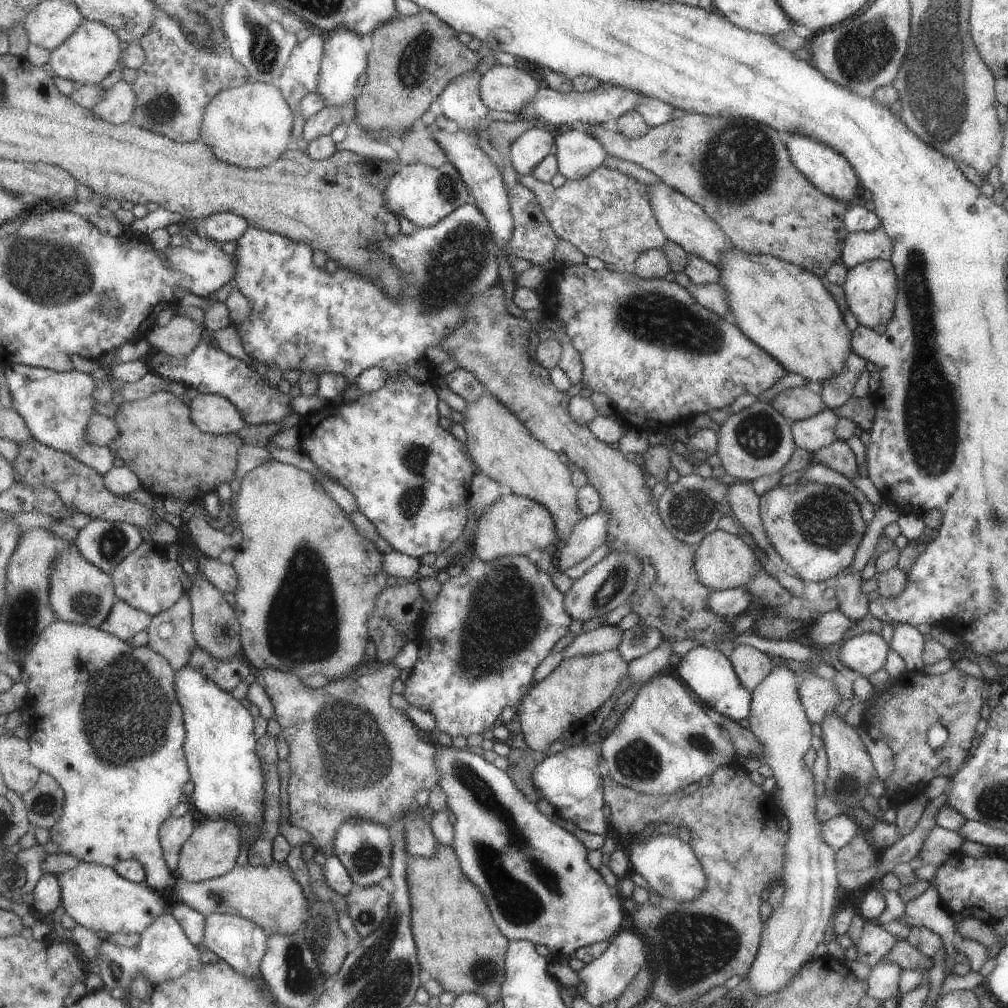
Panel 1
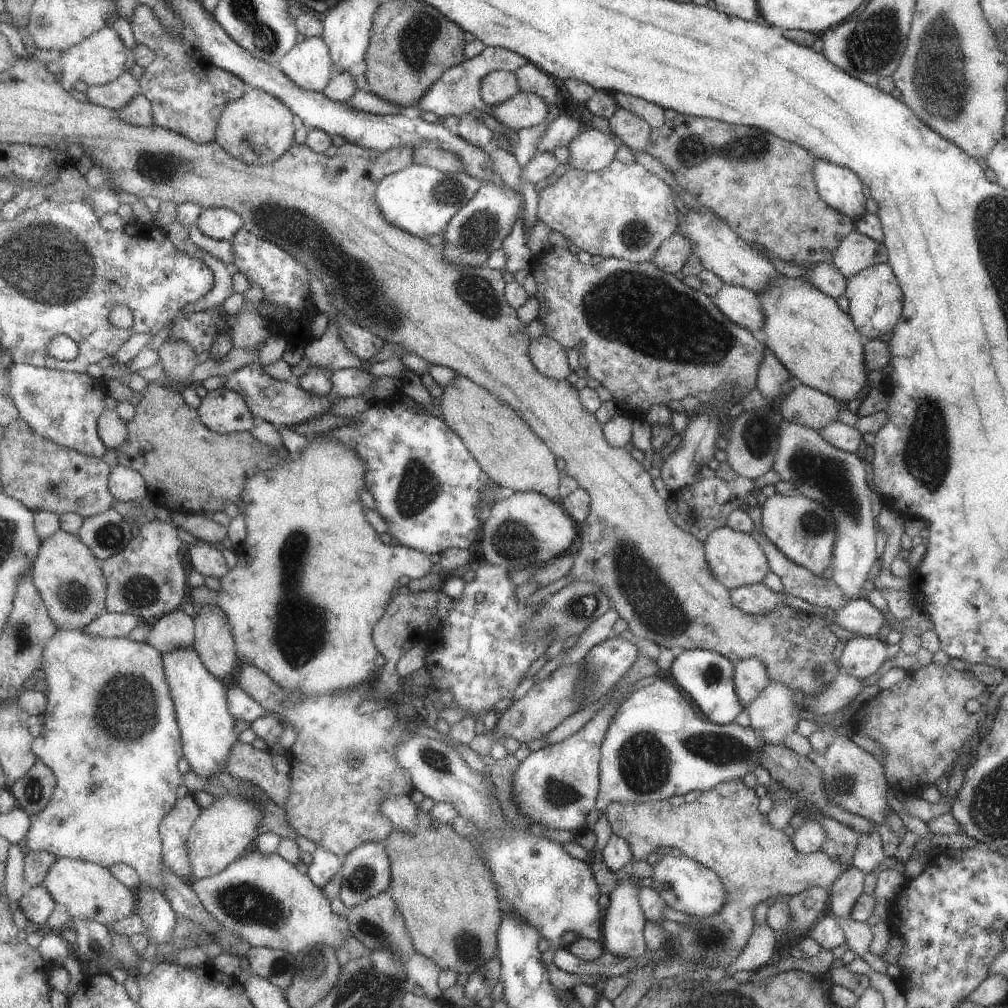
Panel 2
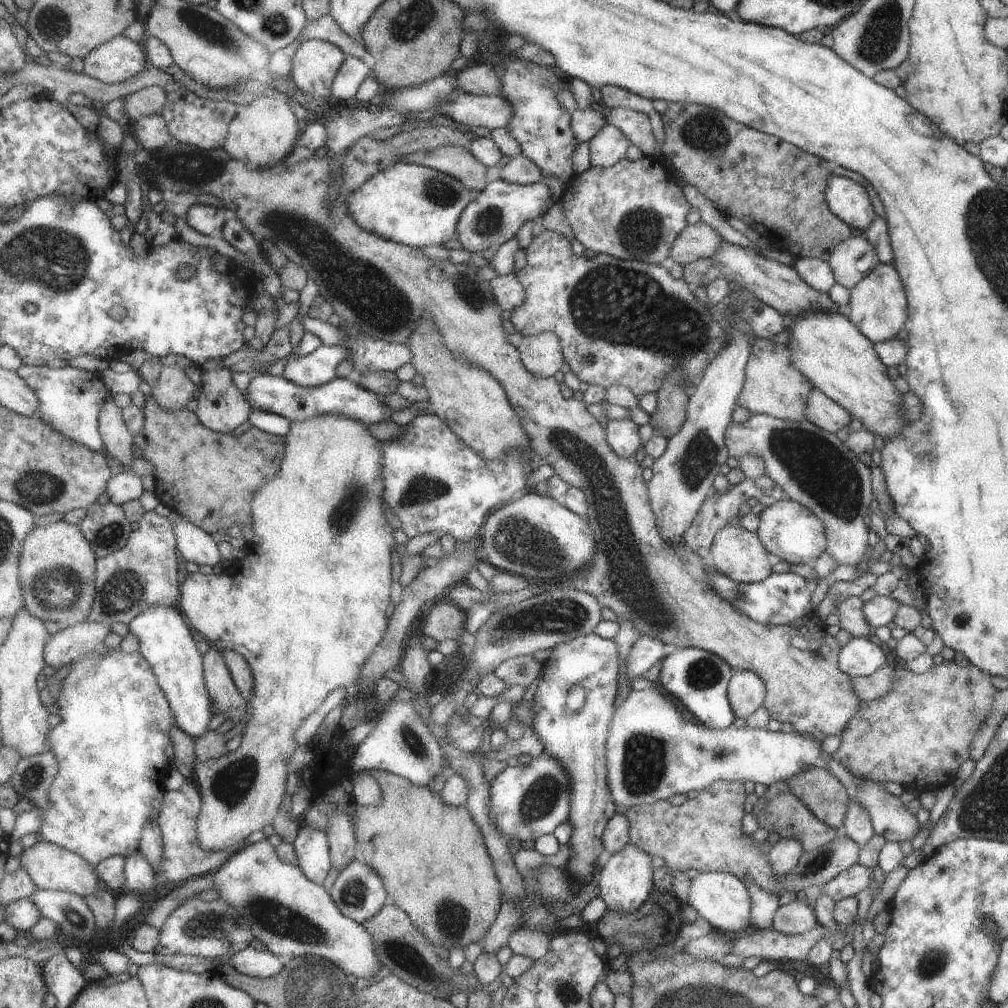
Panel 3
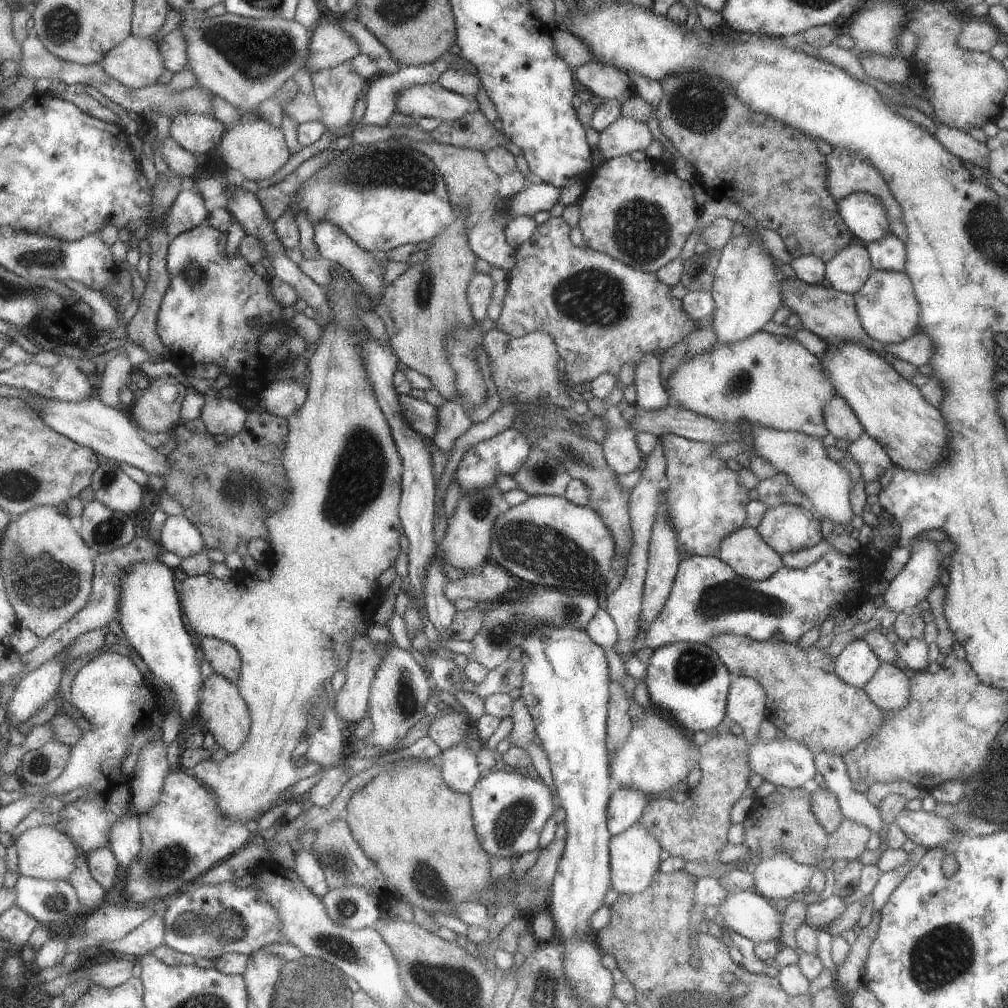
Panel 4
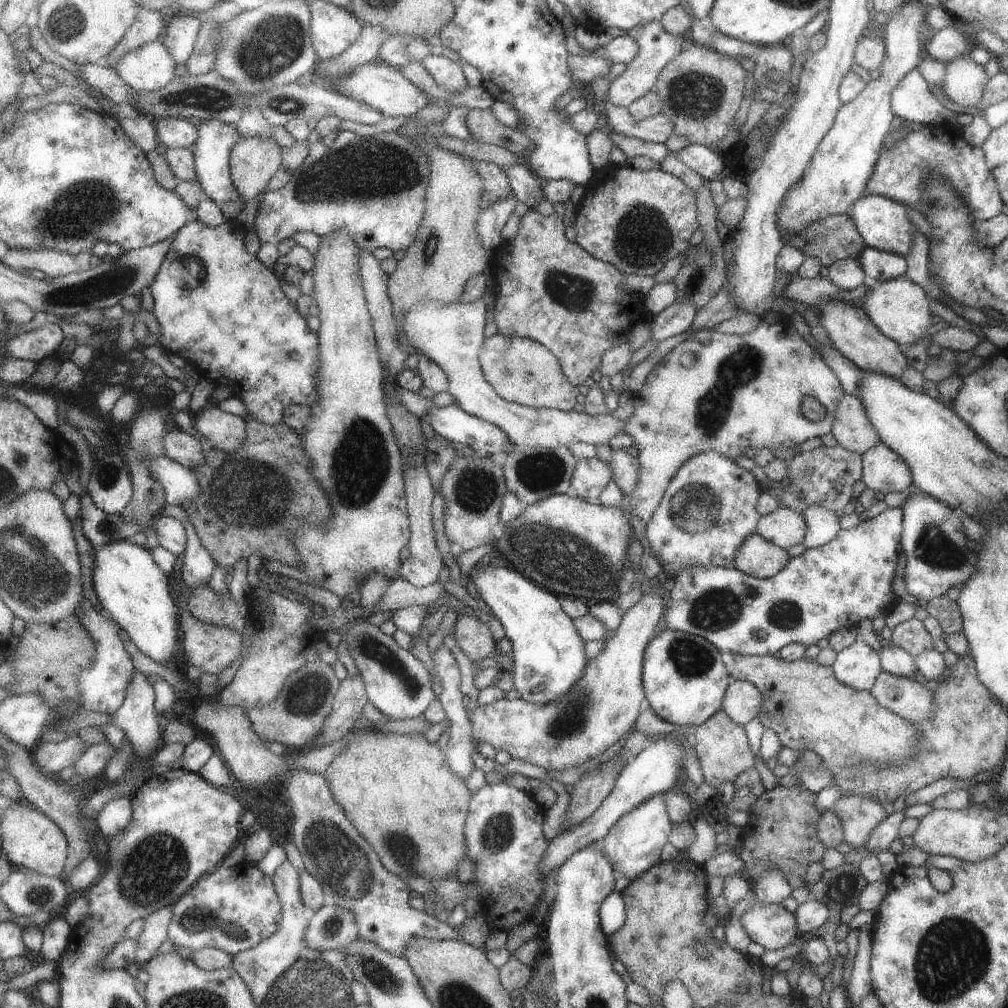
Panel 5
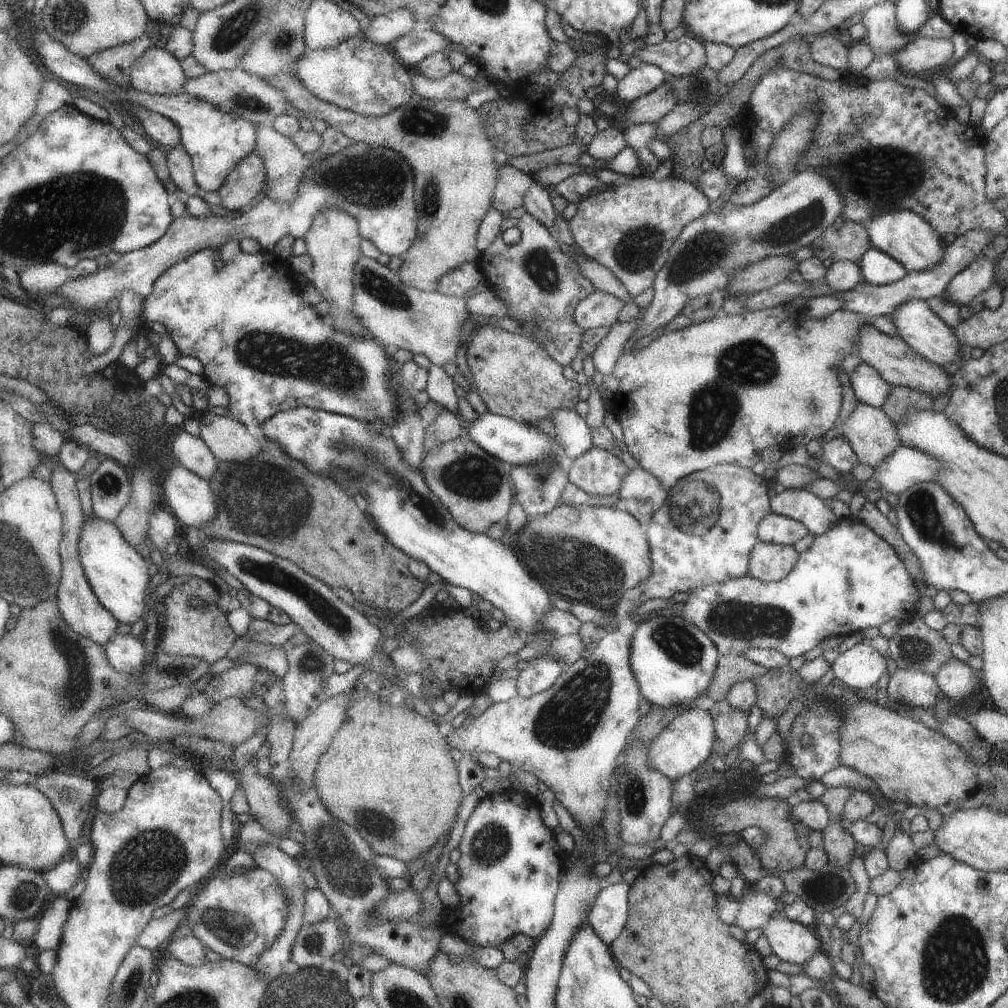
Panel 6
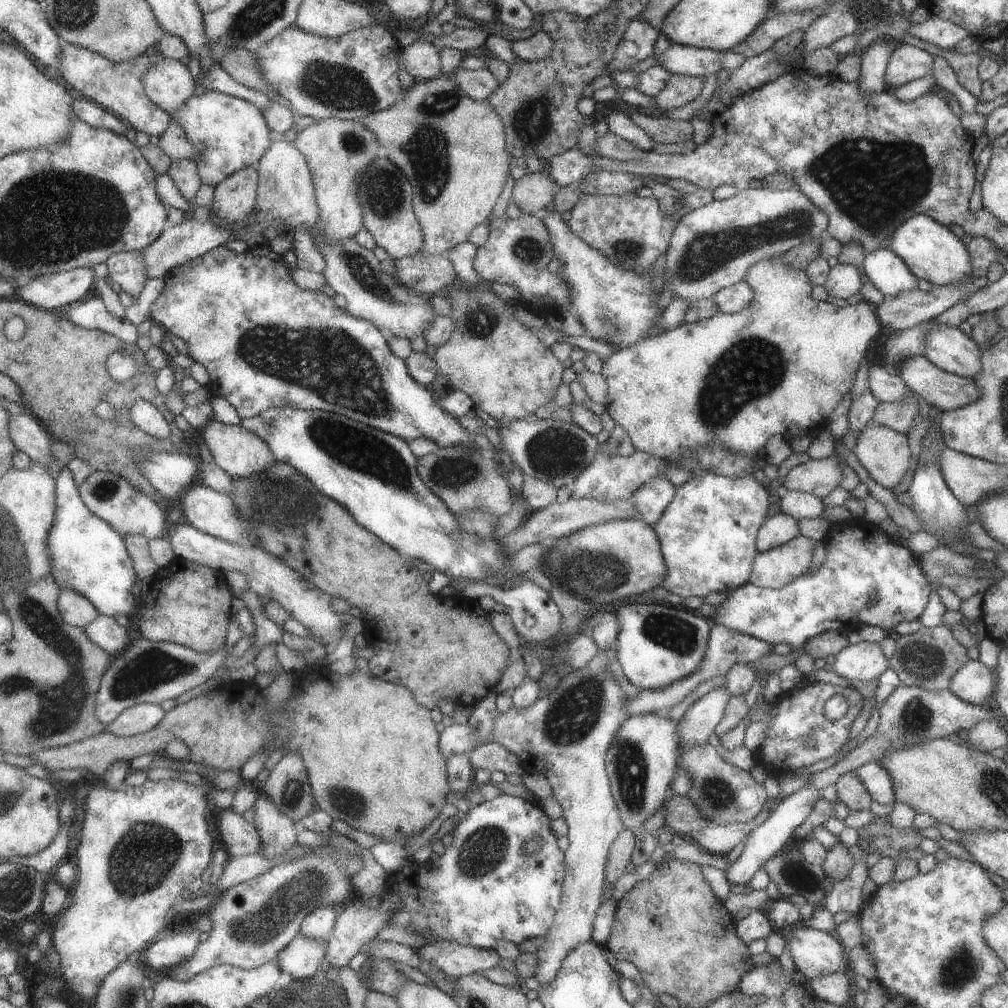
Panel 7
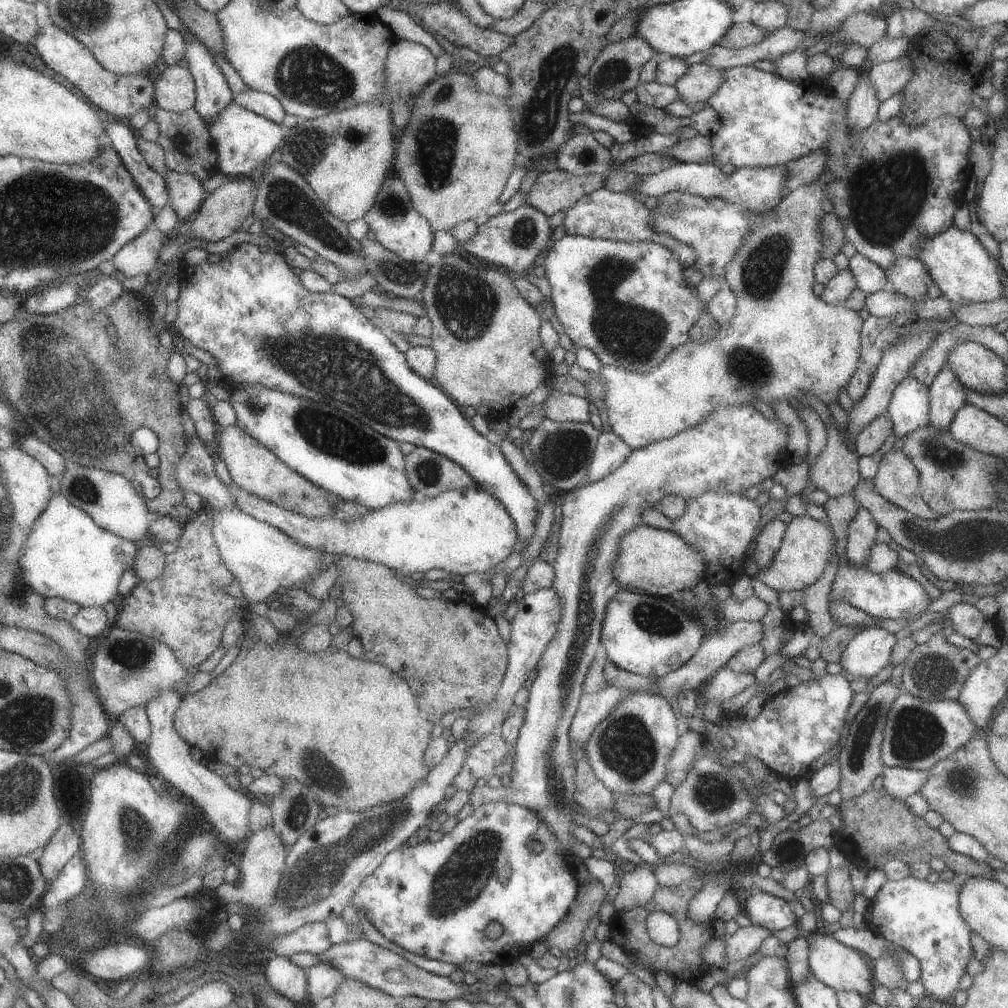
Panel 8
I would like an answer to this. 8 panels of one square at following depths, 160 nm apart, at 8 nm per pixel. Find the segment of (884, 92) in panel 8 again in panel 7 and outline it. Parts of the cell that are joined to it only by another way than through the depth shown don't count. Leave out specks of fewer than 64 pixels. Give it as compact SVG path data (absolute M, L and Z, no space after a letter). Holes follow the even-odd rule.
M905 42L897 44L889 55L884 83L887 89L894 89L906 82L920 79L930 73L934 55Z

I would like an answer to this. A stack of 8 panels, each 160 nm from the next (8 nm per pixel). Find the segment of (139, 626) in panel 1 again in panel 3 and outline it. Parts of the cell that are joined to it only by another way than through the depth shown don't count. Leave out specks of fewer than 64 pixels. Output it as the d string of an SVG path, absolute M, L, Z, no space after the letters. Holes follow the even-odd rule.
M85 621L51 637L45 652L45 662L54 670L61 670L75 658L101 645L111 633L109 622Z

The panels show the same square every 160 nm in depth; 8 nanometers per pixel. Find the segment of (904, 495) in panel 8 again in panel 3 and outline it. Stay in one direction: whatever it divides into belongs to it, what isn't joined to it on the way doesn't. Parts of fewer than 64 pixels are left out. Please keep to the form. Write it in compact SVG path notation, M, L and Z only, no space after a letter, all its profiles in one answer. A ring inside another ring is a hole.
M812 389L805 398L803 418L819 429L835 434L852 421L852 417L841 407L819 392Z

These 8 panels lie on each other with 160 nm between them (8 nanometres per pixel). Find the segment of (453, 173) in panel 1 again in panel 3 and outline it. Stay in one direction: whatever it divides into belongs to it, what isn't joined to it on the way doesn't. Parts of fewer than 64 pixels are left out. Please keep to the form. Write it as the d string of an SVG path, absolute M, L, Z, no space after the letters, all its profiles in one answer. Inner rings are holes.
M397 162L383 174L371 178L355 194L351 194L349 208L363 230L381 234L408 246L427 248L439 246L458 232L459 220L476 194L461 180L430 167Z

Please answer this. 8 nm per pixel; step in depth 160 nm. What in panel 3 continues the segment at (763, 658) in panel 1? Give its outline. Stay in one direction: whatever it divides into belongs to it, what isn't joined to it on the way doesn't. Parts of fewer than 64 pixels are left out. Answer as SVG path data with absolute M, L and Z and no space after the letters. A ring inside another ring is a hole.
M749 670L733 671L726 694L733 715L747 719L764 702L763 680Z

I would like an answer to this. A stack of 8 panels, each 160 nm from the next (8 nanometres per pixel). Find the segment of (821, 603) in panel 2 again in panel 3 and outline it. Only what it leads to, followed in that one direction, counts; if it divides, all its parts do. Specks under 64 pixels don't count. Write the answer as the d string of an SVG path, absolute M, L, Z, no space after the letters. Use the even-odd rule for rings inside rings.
M849 596L835 604L832 614L835 614L839 621L840 629L849 632L851 637L865 637L873 634L876 630L867 628L861 614L862 600L860 596Z

